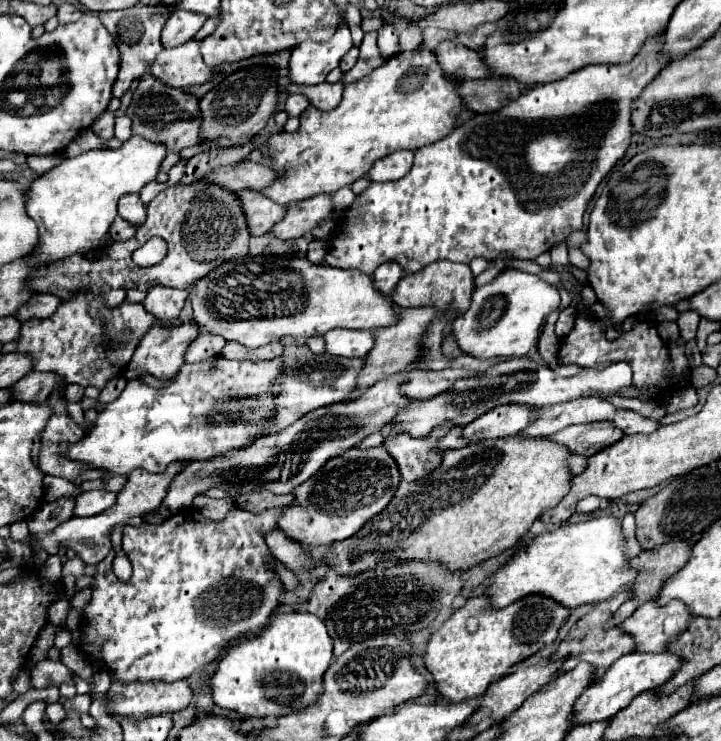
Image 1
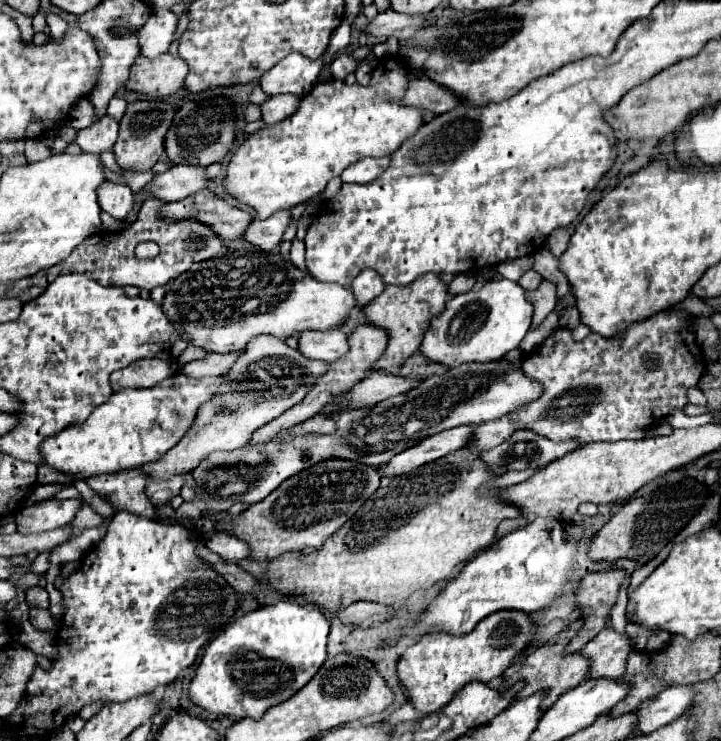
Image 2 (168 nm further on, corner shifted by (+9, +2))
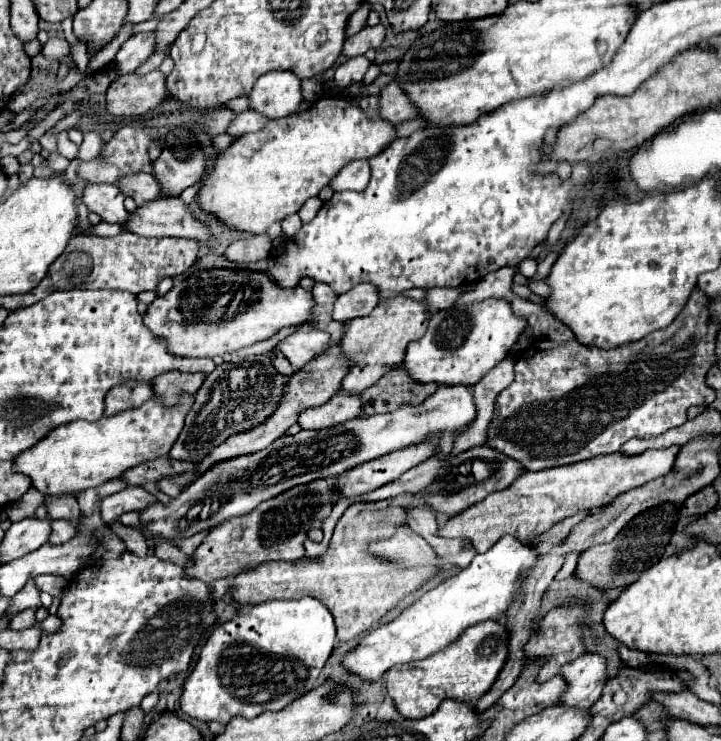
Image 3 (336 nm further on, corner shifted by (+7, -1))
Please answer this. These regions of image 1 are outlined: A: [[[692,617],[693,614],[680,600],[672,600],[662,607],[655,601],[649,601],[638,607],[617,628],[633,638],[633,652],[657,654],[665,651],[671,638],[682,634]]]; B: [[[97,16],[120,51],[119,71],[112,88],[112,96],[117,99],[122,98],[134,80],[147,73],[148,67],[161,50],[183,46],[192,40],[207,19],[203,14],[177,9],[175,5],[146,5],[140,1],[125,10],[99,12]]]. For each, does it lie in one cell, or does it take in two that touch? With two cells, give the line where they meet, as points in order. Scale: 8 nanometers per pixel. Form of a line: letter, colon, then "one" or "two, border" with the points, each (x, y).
A: one
B: two, border (176, 8), (160, 30), (159, 40), (163, 48)

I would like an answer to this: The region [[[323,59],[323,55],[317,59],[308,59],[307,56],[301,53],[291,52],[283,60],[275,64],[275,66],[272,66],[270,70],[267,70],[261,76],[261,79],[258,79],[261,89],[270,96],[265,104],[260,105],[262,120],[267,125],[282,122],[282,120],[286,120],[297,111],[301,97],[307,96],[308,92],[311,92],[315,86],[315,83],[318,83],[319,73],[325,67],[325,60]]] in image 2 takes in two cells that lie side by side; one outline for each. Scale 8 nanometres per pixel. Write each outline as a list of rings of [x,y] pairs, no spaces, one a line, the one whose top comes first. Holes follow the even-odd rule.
[[[291,52],[258,79],[261,89],[269,96],[307,96],[315,83],[318,83],[319,73],[325,67],[323,59],[323,55],[317,59],[308,59],[301,53]]]
[[[294,94],[270,96],[265,104],[260,105],[262,120],[267,125],[277,124],[278,122],[282,122],[282,120],[286,120],[297,111],[300,99],[300,96],[295,96]]]

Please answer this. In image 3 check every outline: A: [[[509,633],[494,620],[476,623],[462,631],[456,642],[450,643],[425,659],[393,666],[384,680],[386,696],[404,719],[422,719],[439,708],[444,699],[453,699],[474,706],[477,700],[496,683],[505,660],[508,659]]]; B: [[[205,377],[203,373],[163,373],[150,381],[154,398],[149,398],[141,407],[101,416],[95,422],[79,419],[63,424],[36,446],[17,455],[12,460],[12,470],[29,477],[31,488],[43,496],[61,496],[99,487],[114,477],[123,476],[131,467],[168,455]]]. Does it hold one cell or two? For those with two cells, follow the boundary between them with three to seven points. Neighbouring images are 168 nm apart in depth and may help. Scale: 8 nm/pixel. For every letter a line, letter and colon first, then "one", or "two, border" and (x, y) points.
A: one
B: two, border (193, 395), (182, 393), (179, 401), (173, 404), (164, 404), (158, 398), (154, 398)

